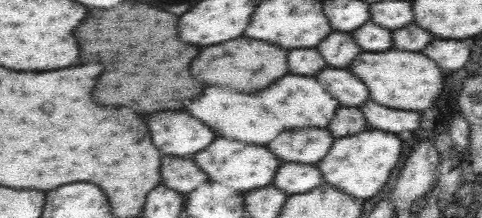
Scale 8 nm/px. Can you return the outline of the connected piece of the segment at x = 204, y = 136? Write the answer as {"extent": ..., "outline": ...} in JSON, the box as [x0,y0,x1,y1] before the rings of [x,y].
{"extent":[146,112,214,156],"outline":[[[172,112],[172,118],[168,114],[152,114],[148,116],[146,126],[152,144],[168,156],[192,156],[214,140],[212,130],[186,112]]]}

